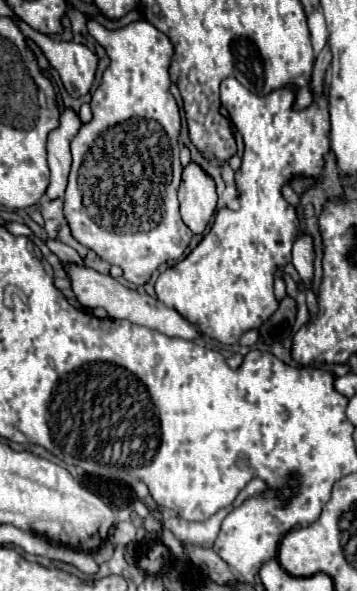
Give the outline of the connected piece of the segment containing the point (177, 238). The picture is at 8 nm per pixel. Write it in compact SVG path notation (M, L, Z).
M88 22L88 32L96 38L96 42L106 50L108 58L110 58L110 66L108 70L104 72L102 76L102 82L100 86L96 88L96 92L92 94L92 120L88 124L82 124L82 128L78 130L78 134L72 138L70 142L70 150L72 150L72 170L70 170L70 178L68 178L68 188L66 188L66 194L64 194L64 216L70 224L70 230L74 234L74 238L88 246L90 250L94 250L102 260L110 262L110 264L118 264L122 270L124 270L124 278L136 286L142 286L144 282L148 282L148 278L152 276L152 272L168 262L168 260L174 260L174 258L180 258L182 252L188 248L190 244L190 238L192 238L192 230L184 224L184 220L180 218L180 210L178 210L178 186L180 186L180 176L182 176L182 166L180 166L180 158L178 158L178 152L180 152L180 144L178 144L178 136L180 136L180 108L174 100L174 96L170 94L170 62L172 62L172 56L174 56L174 50L172 50L172 42L160 32L156 30L152 24L148 22L132 22L128 24L126 28L122 30L106 30L102 24L98 22Z

